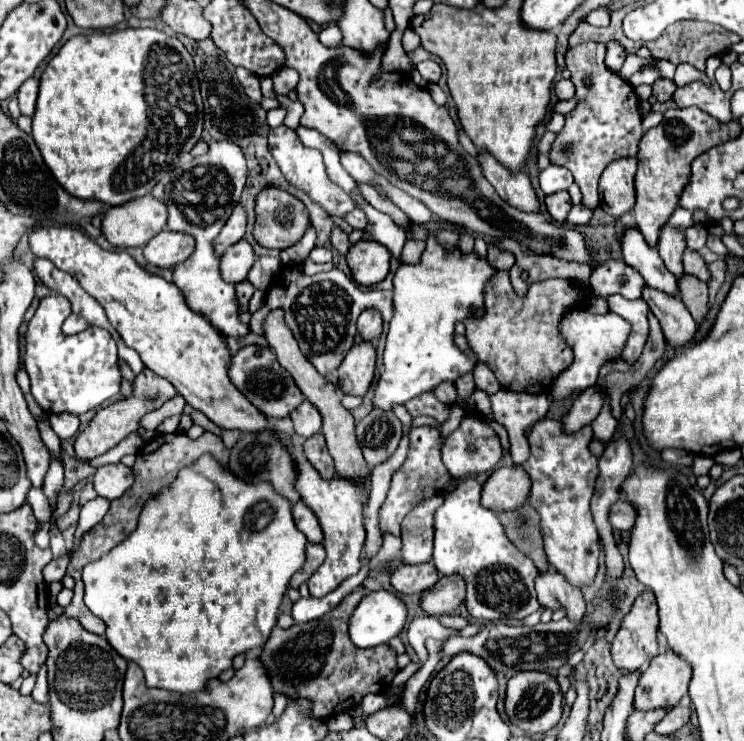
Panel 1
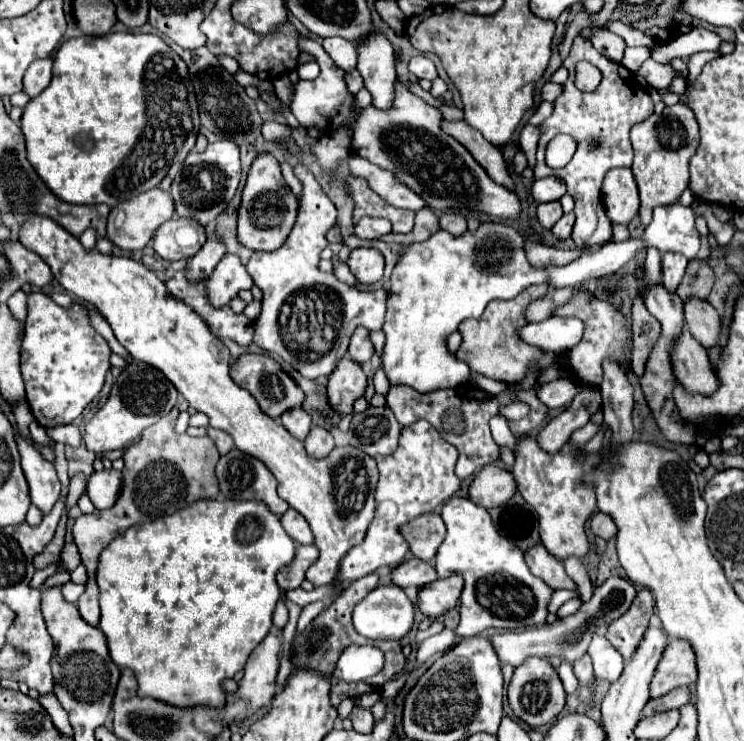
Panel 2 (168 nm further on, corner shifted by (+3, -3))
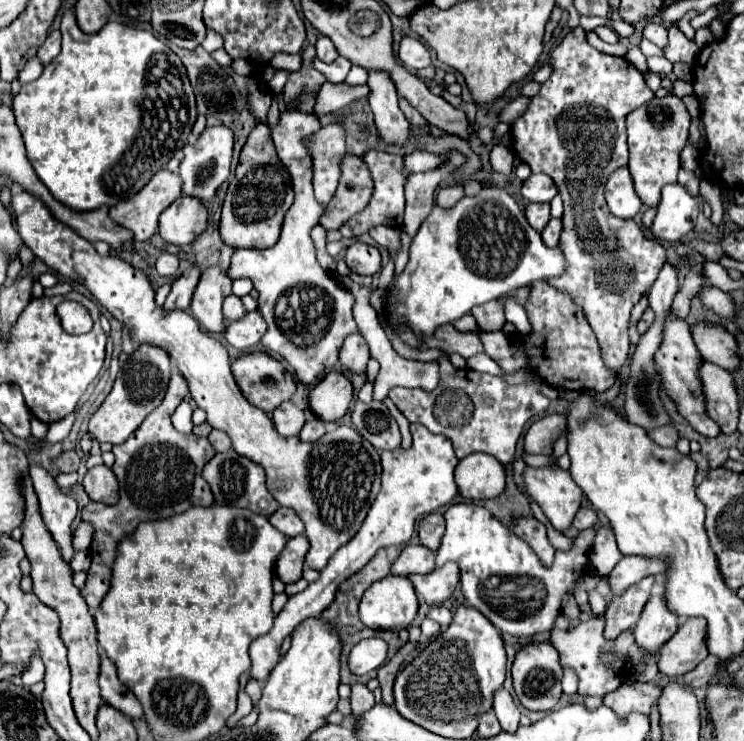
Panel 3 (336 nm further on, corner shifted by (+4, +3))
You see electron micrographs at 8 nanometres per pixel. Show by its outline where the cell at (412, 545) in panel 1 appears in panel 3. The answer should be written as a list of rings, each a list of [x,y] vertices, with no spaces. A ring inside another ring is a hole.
[[[433,512],[433,514],[427,514],[421,524],[419,524],[419,540],[425,548],[429,550],[437,550],[439,544],[441,544],[441,538],[443,538],[443,532],[445,532],[445,520],[443,520],[443,514],[441,512]]]

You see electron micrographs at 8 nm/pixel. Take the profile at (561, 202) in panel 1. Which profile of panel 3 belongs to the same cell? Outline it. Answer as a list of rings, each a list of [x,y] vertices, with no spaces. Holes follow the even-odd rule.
[[[527,204],[527,210],[525,210],[527,220],[537,232],[541,232],[545,228],[545,224],[551,220],[549,210],[551,210],[549,204]]]

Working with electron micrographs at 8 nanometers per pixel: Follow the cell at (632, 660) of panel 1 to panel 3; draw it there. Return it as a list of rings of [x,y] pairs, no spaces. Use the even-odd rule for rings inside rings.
[[[653,576],[643,578],[623,594],[623,598],[613,598],[605,612],[605,638],[615,640],[621,632],[633,630],[649,596],[651,596]]]

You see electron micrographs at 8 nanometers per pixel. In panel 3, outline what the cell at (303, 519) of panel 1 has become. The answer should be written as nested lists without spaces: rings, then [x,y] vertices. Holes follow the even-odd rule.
[[[279,508],[275,514],[269,516],[269,522],[283,532],[287,538],[291,536],[299,536],[305,532],[305,524],[301,522],[301,518],[295,514],[295,510],[291,508]]]

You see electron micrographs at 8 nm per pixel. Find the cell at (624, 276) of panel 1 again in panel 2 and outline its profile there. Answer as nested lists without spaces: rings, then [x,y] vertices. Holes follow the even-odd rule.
[[[640,296],[634,300],[632,306],[632,322],[634,322],[634,350],[632,350],[632,368],[636,376],[644,372],[644,364],[650,356],[650,350],[656,344],[660,334],[660,322],[644,308]]]

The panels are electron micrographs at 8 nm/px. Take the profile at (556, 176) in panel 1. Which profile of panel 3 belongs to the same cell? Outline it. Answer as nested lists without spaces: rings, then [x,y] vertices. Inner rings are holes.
[[[531,174],[521,188],[521,194],[527,202],[551,202],[557,196],[557,186],[547,174]]]

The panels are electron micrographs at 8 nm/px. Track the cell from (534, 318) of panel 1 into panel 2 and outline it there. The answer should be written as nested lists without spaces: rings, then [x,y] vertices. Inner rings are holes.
[[[536,284],[536,286],[526,288],[520,296],[516,296],[512,300],[492,300],[480,318],[464,320],[458,328],[458,332],[462,334],[462,344],[454,356],[464,360],[470,366],[470,370],[476,370],[488,378],[494,378],[494,380],[500,380],[506,384],[520,382],[526,376],[530,362],[536,362],[540,370],[546,366],[556,366],[558,364],[556,354],[530,346],[516,336],[518,328],[526,324],[526,320],[524,320],[526,306],[532,300],[536,300],[538,296],[544,296],[546,288],[548,288],[548,284]]]

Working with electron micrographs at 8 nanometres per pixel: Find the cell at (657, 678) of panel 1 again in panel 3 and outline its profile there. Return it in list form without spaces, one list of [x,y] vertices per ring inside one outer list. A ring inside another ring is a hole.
[[[687,618],[675,636],[659,650],[659,672],[663,676],[683,676],[691,672],[709,652],[705,646],[707,622],[701,618]]]

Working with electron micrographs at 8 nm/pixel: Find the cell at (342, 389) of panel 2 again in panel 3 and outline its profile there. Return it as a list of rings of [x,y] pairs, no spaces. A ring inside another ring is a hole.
[[[329,372],[311,392],[309,406],[323,422],[339,420],[353,402],[353,384],[343,372]]]

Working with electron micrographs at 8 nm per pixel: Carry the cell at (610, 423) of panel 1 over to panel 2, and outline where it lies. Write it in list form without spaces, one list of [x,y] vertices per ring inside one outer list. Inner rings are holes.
[[[558,378],[546,386],[542,386],[538,392],[540,400],[548,406],[549,409],[567,407],[573,400],[576,392],[582,390],[574,380],[570,378]]]

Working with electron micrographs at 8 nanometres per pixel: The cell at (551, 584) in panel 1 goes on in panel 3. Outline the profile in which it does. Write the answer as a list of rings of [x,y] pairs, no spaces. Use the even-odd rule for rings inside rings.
[[[523,518],[523,522],[519,522],[519,526],[515,526],[513,532],[531,546],[531,550],[537,554],[537,558],[541,560],[543,566],[549,568],[553,564],[555,548],[549,544],[547,528],[539,520]]]

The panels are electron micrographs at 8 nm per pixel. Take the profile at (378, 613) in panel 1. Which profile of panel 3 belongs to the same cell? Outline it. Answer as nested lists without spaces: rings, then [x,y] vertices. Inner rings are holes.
[[[393,576],[373,582],[361,598],[359,618],[367,628],[399,632],[417,616],[417,596],[411,580]]]

